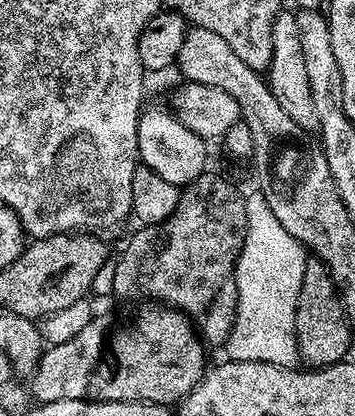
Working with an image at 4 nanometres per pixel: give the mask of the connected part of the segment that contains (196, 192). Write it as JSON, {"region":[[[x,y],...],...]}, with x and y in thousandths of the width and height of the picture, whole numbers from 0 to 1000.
{"region":[[[575,416],[510,452],[496,502],[485,502],[485,512],[459,536],[428,536],[386,548],[392,555],[358,579],[355,596],[335,608],[332,623],[318,625],[321,709],[344,719],[411,716],[411,724],[454,724],[459,731],[499,738],[504,748],[515,748],[535,764],[535,774],[546,779],[558,803],[594,837],[600,837],[597,832],[623,837],[639,810],[648,808],[648,793],[659,779],[665,733],[670,731],[670,707],[659,683],[659,639],[670,635],[670,613],[682,603],[682,591],[693,577],[693,469],[685,462],[670,462],[668,445],[645,440],[631,423],[592,418]]]}

